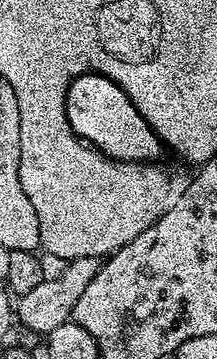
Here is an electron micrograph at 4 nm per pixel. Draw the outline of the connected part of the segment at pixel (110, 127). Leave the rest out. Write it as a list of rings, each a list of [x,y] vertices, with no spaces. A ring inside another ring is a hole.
[[[84,74],[72,82],[67,90],[67,118],[73,131],[118,162],[155,162],[160,159],[161,139],[143,120],[130,97],[101,74]]]

